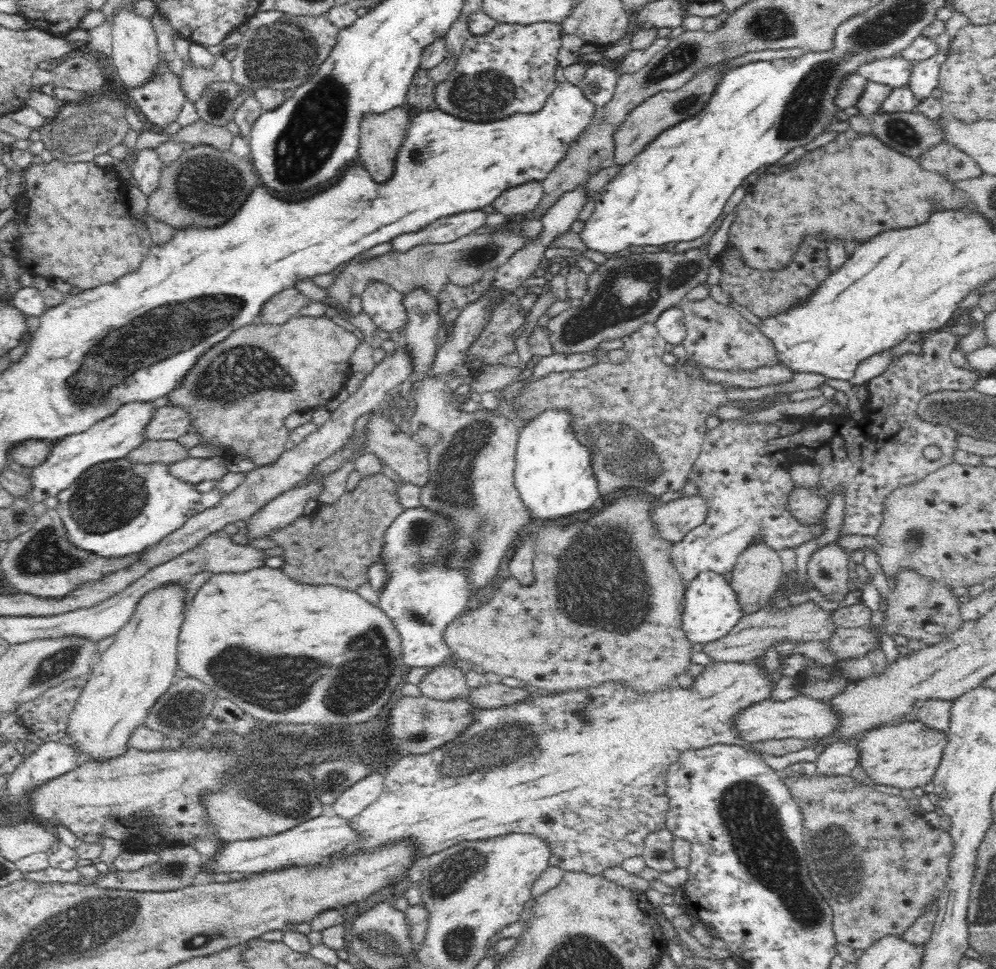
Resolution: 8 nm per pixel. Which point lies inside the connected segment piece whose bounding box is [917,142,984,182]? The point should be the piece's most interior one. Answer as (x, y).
(944, 158)

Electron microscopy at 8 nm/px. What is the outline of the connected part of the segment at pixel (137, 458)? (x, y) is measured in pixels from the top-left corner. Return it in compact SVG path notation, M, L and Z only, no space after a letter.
M146 439L137 449L125 456L130 462L148 464L148 462L160 462L174 464L189 456L191 448L174 440L148 440Z

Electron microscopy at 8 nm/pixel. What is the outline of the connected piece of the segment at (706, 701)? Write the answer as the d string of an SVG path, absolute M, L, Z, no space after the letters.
M756 660L756 662L748 662L748 664L745 664L745 663L744 663L744 662L742 662L742 663L721 663L721 662L712 662L712 663L710 663L710 664L708 664L708 665L707 665L707 666L706 666L706 670L704 670L704 673L702 673L702 674L700 674L700 676L695 676L695 677L694 677L694 680L695 680L695 681L694 681L694 684L693 684L693 686L692 686L692 688L690 688L690 689L683 689L683 688L682 688L682 687L680 687L680 686L678 686L678 687L668 687L668 688L667 688L667 689L662 689L662 692L660 692L660 694L644 694L644 696L642 696L642 694L634 694L634 689L630 689L630 687L624 687L624 685L622 685L622 684L616 684L616 682L606 682L606 684L600 684L600 686L596 686L596 688L590 688L590 692L586 692L586 691L584 691L584 690L581 690L581 691L578 691L578 692L575 692L575 691L574 691L574 690L571 690L571 691L570 691L570 692L565 692L565 693L563 693L563 692L550 692L550 690L544 690L544 688L538 688L538 685L529 685L529 684L526 684L526 681L523 681L523 680L518 680L518 677L513 677L513 676L500 676L500 675L498 675L498 673L495 673L495 672L488 672L488 671L487 671L487 670L486 670L486 669L484 669L484 668L482 668L482 666L481 666L481 665L478 665L478 664L473 664L473 663L470 663L470 664L467 664L467 665L466 665L466 666L465 666L465 669L468 669L468 670L469 670L469 671L470 671L470 672L476 672L476 674L482 674L482 676L484 676L484 678L486 678L486 680L514 680L514 684L521 684L521 688L522 688L522 689L526 689L526 692L528 692L528 698L525 698L525 699L524 699L524 700L521 700L521 701L519 701L519 702L518 702L518 703L512 703L512 704L509 704L509 706L508 706L508 707L500 707L500 708L493 708L493 709L492 709L492 710L491 710L491 709L488 709L488 710L486 710L486 709L475 709L475 710L472 710L472 712L470 712L470 715L472 715L472 717L473 717L473 720L472 720L472 721L471 721L471 724L470 724L470 725L469 725L469 726L468 726L468 727L467 727L467 728L466 728L466 729L465 729L465 730L464 730L464 731L463 731L463 732L462 732L462 733L461 733L461 734L460 734L460 735L459 735L459 736L458 736L458 737L456 737L456 738L453 738L453 739L452 739L452 740L450 740L450 742L446 742L446 744L442 744L442 746L438 746L438 748L434 748L434 750L430 750L430 752L426 752L426 754L412 754L412 753L408 753L408 754L406 754L406 755L404 755L404 756L403 756L403 758L400 758L400 760L399 760L399 759L398 759L398 758L397 758L397 757L395 757L395 758L394 758L394 759L393 759L393 760L392 760L392 761L391 761L391 762L390 762L390 763L388 763L388 764L387 764L387 765L386 765L386 766L385 766L385 767L384 767L384 768L382 768L382 774L383 774L383 779L384 779L384 788L383 788L383 791L382 791L382 794L381 794L381 797L380 797L380 798L379 798L379 799L378 799L378 800L376 800L376 802L373 802L373 803L372 803L372 804L371 804L371 806L370 806L370 807L369 807L369 808L368 808L368 809L366 809L366 810L364 810L364 811L362 811L362 812L361 812L361 813L360 813L360 814L359 814L359 815L358 815L358 816L355 816L355 817L354 817L354 818L353 818L353 819L350 819L350 820L349 820L349 821L348 821L348 823L350 823L350 827L352 827L352 829L354 829L354 831L356 831L356 835L358 835L358 838L356 838L356 840L354 840L354 843L353 843L353 844L352 844L352 845L351 845L351 846L350 846L350 847L349 847L349 848L347 848L347 849L343 849L343 850L342 850L342 851L341 851L341 853L340 853L340 854L339 854L339 855L338 855L338 856L337 856L337 857L340 857L340 859L347 859L347 858L348 858L348 857L351 857L351 856L352 856L352 855L359 855L359 854L360 854L360 853L373 853L373 852L374 852L374 851L379 851L379 850L380 850L380 849L381 849L381 848L382 848L382 847L387 847L387 846L388 846L388 845L391 845L391 844L392 844L392 843L397 843L397 842L398 842L398 841L406 841L406 843L408 843L408 845L410 845L410 847L412 847L412 860L413 860L413 864L412 864L412 865L411 865L411 868L412 868L412 866L414 866L414 864L417 864L417 862L418 862L418 861L419 861L419 860L420 860L420 859L425 859L425 858L426 858L426 857L429 857L429 856L430 856L430 855L435 855L435 854L436 854L436 853L437 853L437 852L440 852L440 851L443 851L443 850L446 850L446 849L447 849L447 848L450 848L450 847L453 847L453 846L454 846L454 845L455 845L455 844L460 844L460 843L461 843L461 842L466 842L466 841L481 841L481 840L488 840L488 839L497 839L497 838L498 838L498 837L501 837L501 836L504 836L504 835L509 835L509 834L514 834L514 833L518 833L518 834L527 834L527 835L534 835L534 836L535 836L535 837L538 837L538 839L540 839L540 840L542 840L542 841L544 841L544 843L546 843L546 846L548 846L548 849L550 849L550 854L548 854L548 860L549 860L549 866L550 866L550 867L551 867L551 866L556 866L556 867L558 867L558 868L560 868L560 869L562 869L562 870L563 870L563 871L565 871L565 872L566 872L566 871L573 871L573 872L582 872L582 873L585 873L585 874L588 874L588 875L596 875L596 874L599 874L599 873L602 873L602 872L603 872L603 871L604 871L604 870L606 870L606 869L607 869L607 868L610 868L610 867L620 867L620 866L621 866L621 865L622 865L622 864L623 864L623 863L622 863L622 862L624 862L624 860L626 860L626 858L630 858L630 856L643 856L643 854L644 854L644 851L645 851L645 838L646 838L646 837L647 837L647 836L648 836L648 835L649 835L649 834L650 834L650 833L651 833L651 832L656 832L656 831L659 831L659 830L662 830L662 829L664 829L664 828L665 828L665 824L666 824L666 814L667 814L667 810L668 810L668 809L669 809L669 808L668 808L668 799L667 799L667 798L666 798L666 793L665 793L665 792L666 792L666 789L665 789L665 786L666 786L666 783L665 783L665 779L666 779L666 774L667 774L667 772L668 772L668 769L669 769L669 766L670 766L670 765L671 765L671 764L674 764L674 761L675 761L675 760L678 760L678 756L679 756L679 755L681 755L681 754L682 754L682 752L686 752L686 751L689 751L689 750L692 750L692 749L696 749L696 750L698 750L698 749L701 749L701 748L706 748L706 747L707 747L707 746L712 746L712 745L715 745L715 744L729 744L729 745L740 745L740 746L742 746L742 745L743 745L743 744L744 744L744 741L745 741L745 740L742 740L742 737L740 737L740 733L738 733L738 729L736 729L736 719L737 719L737 716L738 716L738 715L739 715L739 714L740 714L740 713L741 713L741 710L744 710L744 709L745 709L745 708L748 708L748 707L749 707L749 706L750 706L750 705L753 705L753 704L756 704L756 703L759 703L759 702L760 702L760 701L761 701L761 700L764 700L764 699L770 699L770 698L771 698L771 695L770 695L770 692L772 692L772 683L770 683L770 680L769 680L769 679L768 679L768 675L766 675L766 672L762 672L762 668L760 668L760 666L758 666L758 664L760 664L760 661L761 661L761 660Z

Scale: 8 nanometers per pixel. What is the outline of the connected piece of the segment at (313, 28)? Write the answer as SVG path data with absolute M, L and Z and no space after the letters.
M257 11L248 22L248 29L242 32L241 43L230 56L230 64L233 65L231 79L240 87L240 95L253 96L259 88L275 88L286 90L299 87L320 68L324 59L334 48L339 33L339 28L334 26L326 16L292 16L280 11Z

